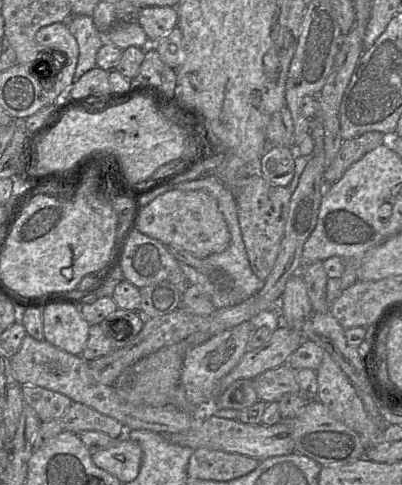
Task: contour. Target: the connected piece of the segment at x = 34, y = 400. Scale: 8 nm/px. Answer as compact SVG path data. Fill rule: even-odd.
M22 385L24 405L32 407L41 422L60 419L72 404L67 396L36 385Z

